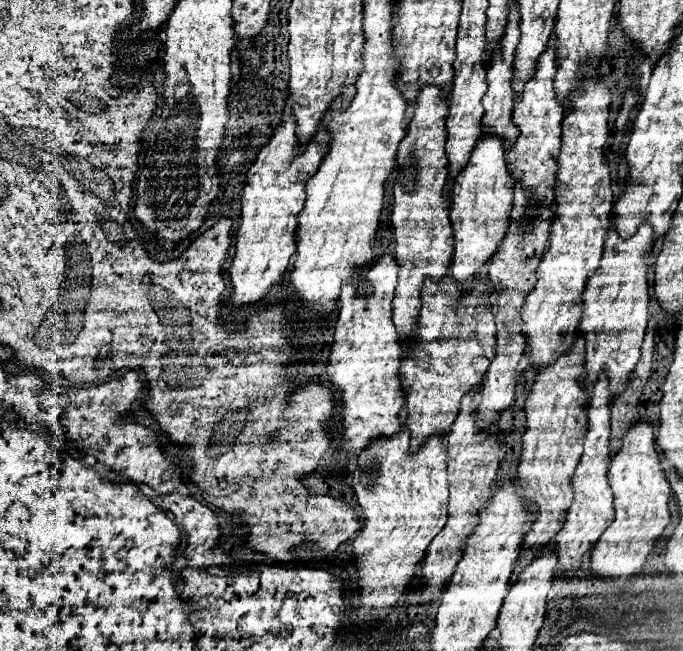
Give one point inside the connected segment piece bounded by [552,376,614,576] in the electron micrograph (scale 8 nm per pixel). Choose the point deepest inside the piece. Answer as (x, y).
(591, 512)

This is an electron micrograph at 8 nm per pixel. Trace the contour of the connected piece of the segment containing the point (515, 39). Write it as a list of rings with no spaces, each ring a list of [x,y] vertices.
[[[512,2],[512,10],[508,14],[508,26],[504,38],[500,38],[500,48],[496,48],[492,62],[488,64],[488,92],[482,98],[482,104],[486,108],[482,116],[482,134],[494,134],[506,142],[506,150],[512,148],[514,140],[518,138],[516,126],[512,124],[512,106],[514,106],[514,92],[512,92],[512,74],[514,74],[514,52],[516,44],[520,42],[520,28],[518,28],[520,12],[518,12],[518,2]]]

